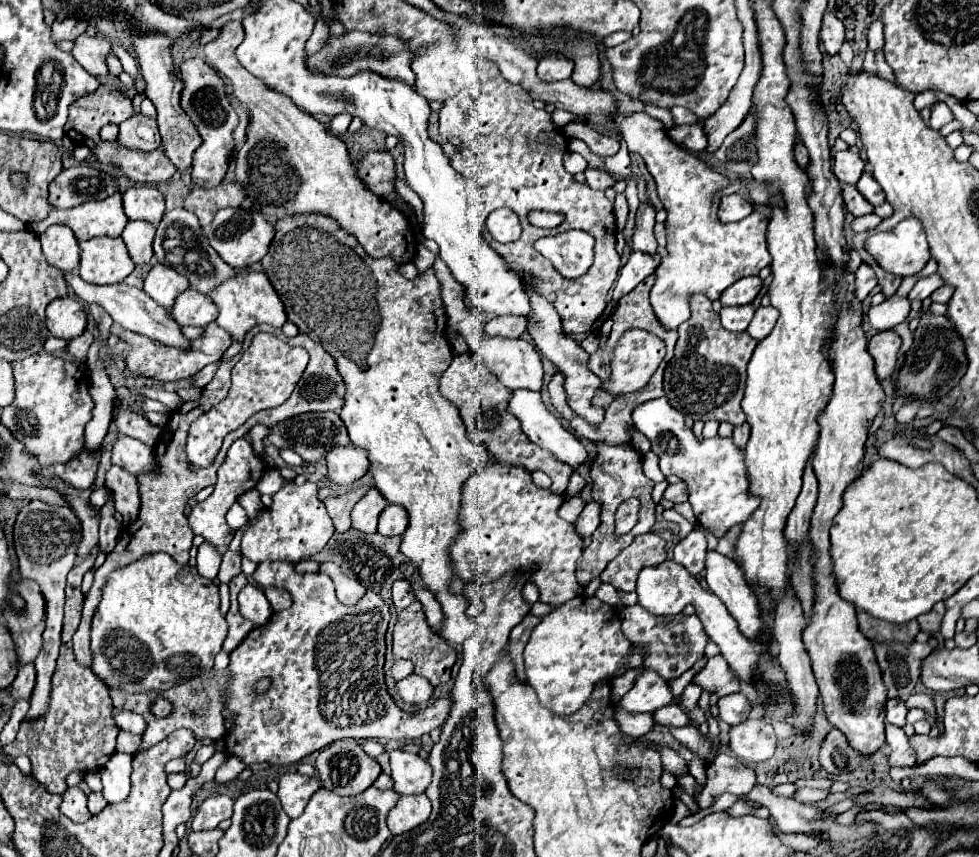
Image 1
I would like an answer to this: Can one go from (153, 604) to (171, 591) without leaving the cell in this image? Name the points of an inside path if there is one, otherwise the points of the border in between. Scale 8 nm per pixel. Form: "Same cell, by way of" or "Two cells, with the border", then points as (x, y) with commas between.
Same cell, by way of (163, 598)

